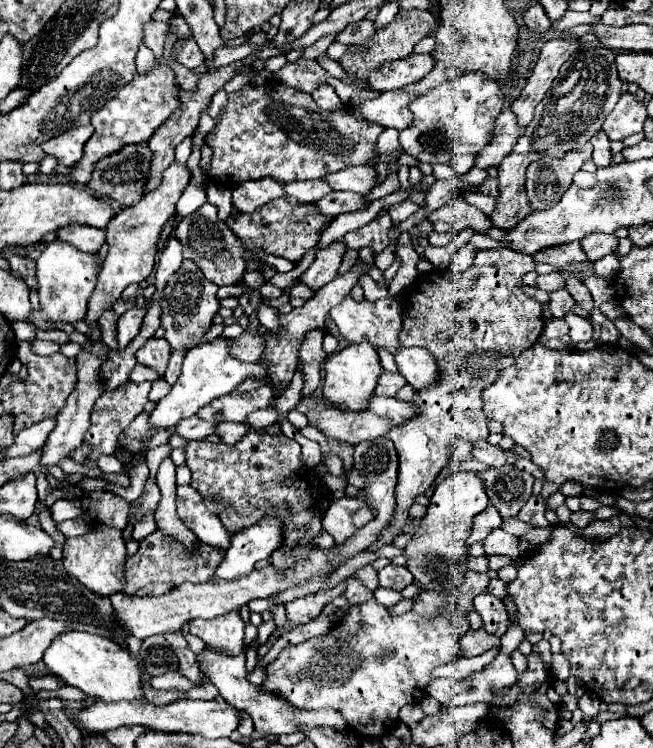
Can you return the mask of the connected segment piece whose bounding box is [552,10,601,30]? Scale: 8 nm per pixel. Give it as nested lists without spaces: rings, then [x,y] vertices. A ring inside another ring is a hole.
[[[567,10],[563,18],[552,23],[553,29],[564,30],[582,24],[595,24],[601,22],[601,16],[593,16],[587,12]]]

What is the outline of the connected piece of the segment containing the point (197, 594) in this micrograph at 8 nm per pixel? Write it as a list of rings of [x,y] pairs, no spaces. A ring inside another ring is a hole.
[[[317,546],[317,548],[309,550],[309,554],[297,564],[297,568],[293,572],[287,572],[287,574],[281,574],[277,568],[267,566],[265,570],[253,570],[249,576],[243,576],[243,580],[235,580],[235,582],[227,582],[227,584],[183,582],[163,596],[143,596],[143,598],[139,598],[139,596],[127,596],[127,594],[119,592],[119,594],[111,596],[113,622],[117,626],[123,626],[125,630],[129,630],[129,634],[133,634],[141,640],[147,638],[147,636],[155,636],[155,634],[175,632],[175,630],[181,630],[181,626],[185,622],[191,622],[193,618],[215,618],[215,616],[227,614],[231,610],[239,610],[243,604],[247,604],[253,598],[269,598],[273,594],[287,590],[289,586],[305,582],[315,572],[329,568],[327,558],[329,558],[329,550]]]

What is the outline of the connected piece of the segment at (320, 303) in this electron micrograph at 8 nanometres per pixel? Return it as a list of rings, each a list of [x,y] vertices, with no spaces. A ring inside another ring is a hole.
[[[359,260],[355,268],[351,268],[351,270],[345,272],[345,274],[335,276],[335,280],[331,280],[331,282],[325,284],[323,288],[319,288],[319,290],[315,292],[315,296],[313,296],[311,300],[307,300],[305,306],[295,308],[293,312],[279,316],[279,320],[281,320],[281,324],[283,324],[279,338],[277,338],[277,336],[271,336],[269,332],[265,332],[265,336],[267,336],[267,352],[263,354],[263,360],[267,362],[267,376],[271,378],[273,390],[283,390],[283,388],[291,382],[291,378],[293,378],[293,374],[295,374],[295,370],[297,370],[299,344],[303,342],[305,332],[309,332],[309,330],[313,330],[313,328],[323,328],[325,316],[329,314],[329,310],[331,310],[333,306],[337,306],[345,296],[349,296],[351,288],[359,284],[359,278],[361,278],[363,274],[369,274],[369,268],[371,268],[369,262]]]

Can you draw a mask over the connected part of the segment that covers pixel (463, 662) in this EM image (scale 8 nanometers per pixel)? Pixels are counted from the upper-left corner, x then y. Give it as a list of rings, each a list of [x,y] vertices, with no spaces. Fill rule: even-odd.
[[[489,650],[477,658],[460,658],[457,661],[457,667],[462,672],[462,678],[468,677],[472,672],[483,670],[487,664],[491,664],[495,660],[497,654],[499,654],[497,650]]]

